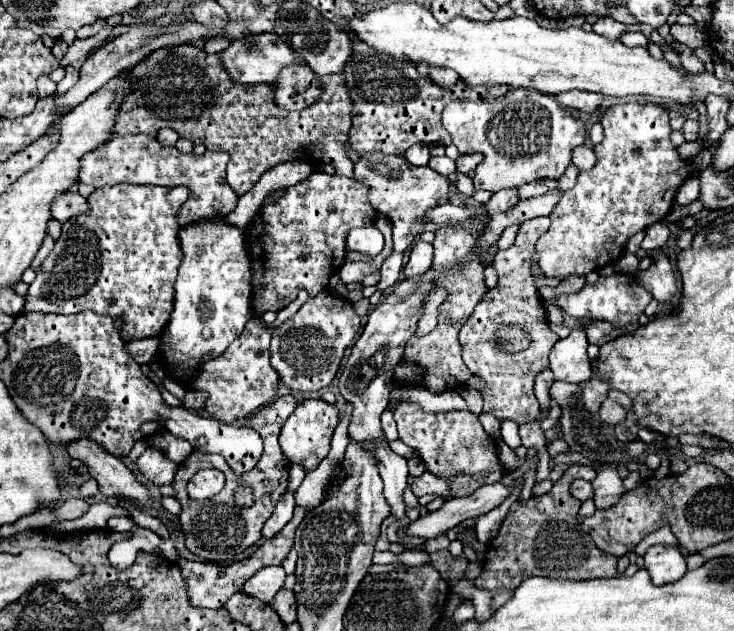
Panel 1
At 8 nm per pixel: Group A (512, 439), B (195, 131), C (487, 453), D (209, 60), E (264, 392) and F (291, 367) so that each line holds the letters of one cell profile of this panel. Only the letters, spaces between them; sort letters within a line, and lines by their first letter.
A
B D
C
E
F

